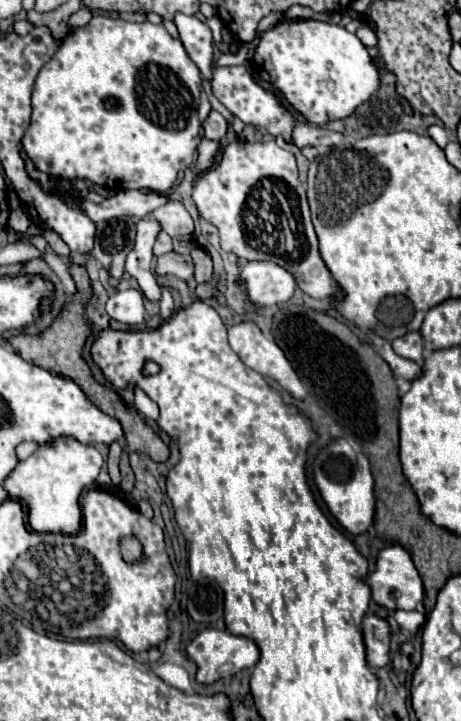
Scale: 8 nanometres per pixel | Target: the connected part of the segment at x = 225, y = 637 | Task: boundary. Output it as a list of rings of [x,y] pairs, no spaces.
[[[214,628],[202,630],[188,644],[186,654],[188,654],[188,658],[194,660],[194,664],[198,668],[198,672],[196,672],[196,682],[198,684],[212,684],[212,682],[216,682],[220,678],[234,676],[236,672],[240,672],[244,668],[252,668],[258,662],[258,658],[260,658],[260,650],[250,638],[234,636],[228,630],[214,630]]]

